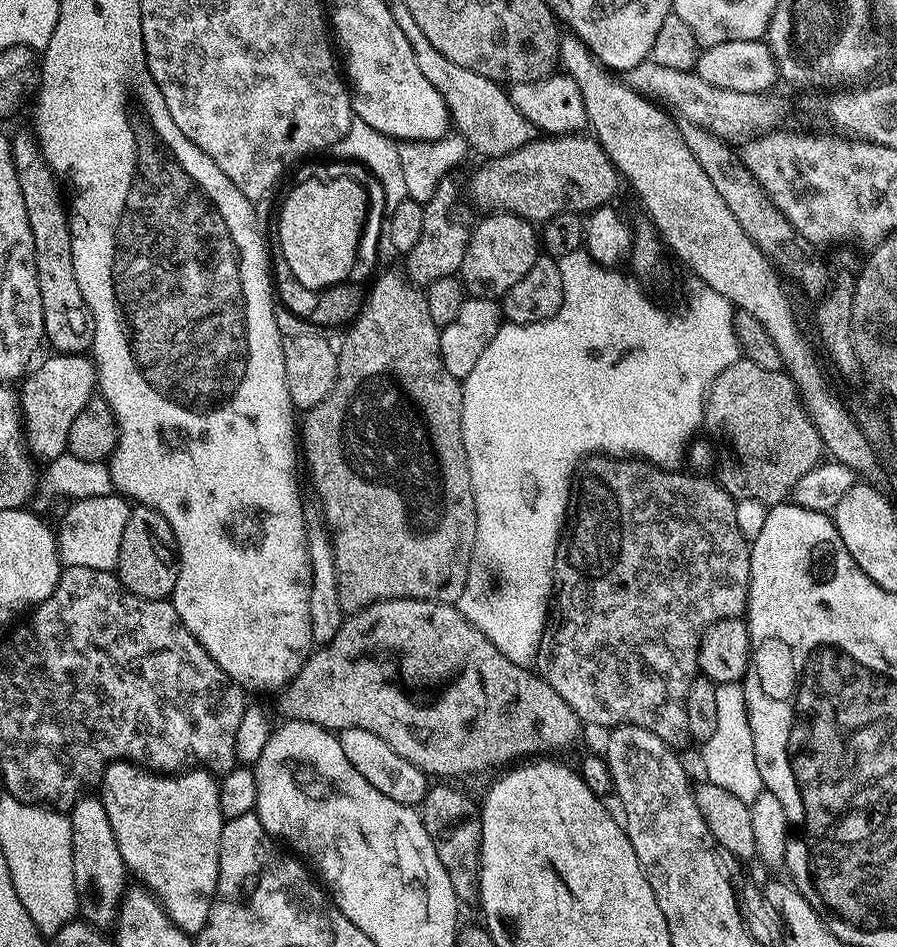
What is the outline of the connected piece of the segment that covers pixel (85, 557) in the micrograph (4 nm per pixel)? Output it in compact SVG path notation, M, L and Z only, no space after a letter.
M109 494L102 498L76 500L68 507L55 535L61 565L64 568L87 566L103 572L113 571L117 564L122 532L132 509L129 501L118 494Z

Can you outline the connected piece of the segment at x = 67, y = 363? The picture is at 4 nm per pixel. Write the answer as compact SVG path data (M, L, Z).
M52 354L49 360L41 362L40 368L35 368L33 367L23 377L22 383L19 385L21 388L18 388L22 436L26 441L27 451L33 457L36 455L41 462L47 462L67 453L70 422L74 422L78 410L82 410L82 406L86 404L98 388L96 365L84 354Z

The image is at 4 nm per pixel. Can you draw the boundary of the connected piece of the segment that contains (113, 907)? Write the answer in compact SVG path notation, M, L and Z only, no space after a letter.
M91 795L77 800L70 809L76 906L79 915L93 928L108 930L115 925L120 915L120 901L126 895L126 869L122 854L118 854L114 830L110 830L110 818L106 818L106 806L95 795Z

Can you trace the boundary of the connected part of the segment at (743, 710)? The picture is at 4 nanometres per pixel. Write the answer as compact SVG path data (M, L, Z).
M739 681L722 683L716 686L715 694L718 705L717 729L713 737L701 747L702 764L707 774L705 777L709 783L749 801L764 790L764 783L754 758L753 732L750 730L748 709L745 706L744 687Z

